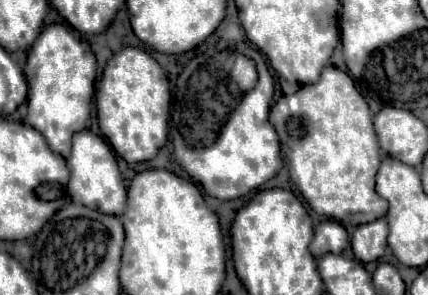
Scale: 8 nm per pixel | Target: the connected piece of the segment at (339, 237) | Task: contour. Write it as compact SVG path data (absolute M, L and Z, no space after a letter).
M323 221L315 227L315 237L309 245L309 251L315 257L325 253L341 253L349 243L349 235L337 221Z

